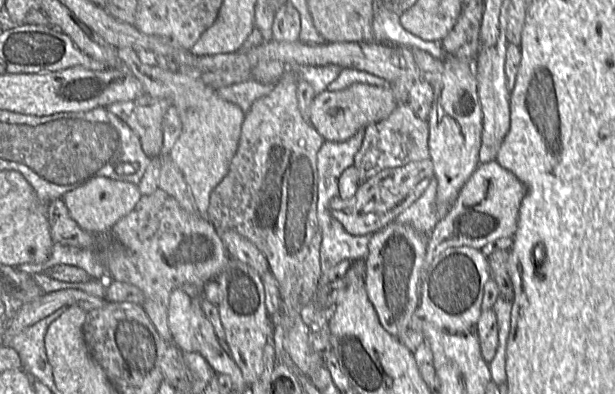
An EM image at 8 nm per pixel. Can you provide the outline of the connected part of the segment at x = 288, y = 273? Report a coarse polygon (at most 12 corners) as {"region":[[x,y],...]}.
{"region":[[297,71],[245,113],[205,215],[265,256],[305,373],[326,368],[301,316],[319,231],[317,152]]}

